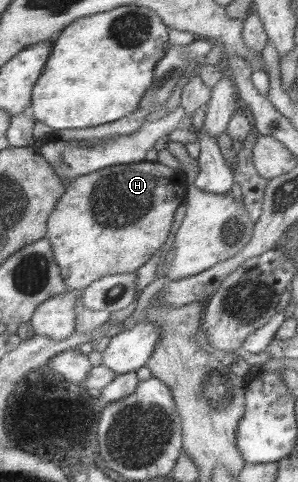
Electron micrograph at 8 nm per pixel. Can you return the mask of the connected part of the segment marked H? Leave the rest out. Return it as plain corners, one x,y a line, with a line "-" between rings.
149,161
105,167
105,169
101,169
95,173
75,178
75,181
67,186
65,195
59,200
57,207
48,219
47,236
49,241
52,242
54,252
56,253
57,265
60,265
65,283
71,290
79,291
88,288
94,281
102,277
115,273
135,273
138,269
141,269
143,265
152,259
155,252
159,252
164,247
165,242
170,238
173,224
176,223
176,211
186,200
188,187
189,184
187,184
185,171
176,171
175,169
171,169
171,167
167,167
167,165
163,165
163,163

